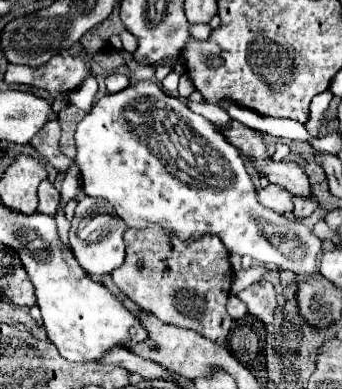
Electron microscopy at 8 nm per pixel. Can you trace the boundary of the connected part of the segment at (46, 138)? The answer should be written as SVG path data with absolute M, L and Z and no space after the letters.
M49 123L47 127L43 127L43 131L39 131L39 135L35 135L35 139L31 139L31 145L35 147L37 153L41 153L49 165L53 165L59 173L67 173L69 167L75 163L73 159L65 157L59 151L59 137L61 137L61 127L59 123Z

